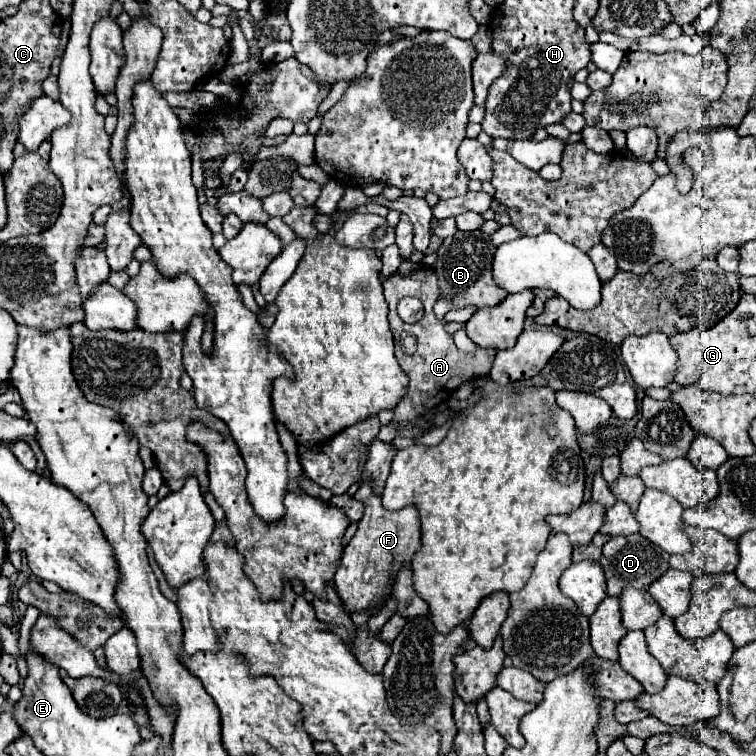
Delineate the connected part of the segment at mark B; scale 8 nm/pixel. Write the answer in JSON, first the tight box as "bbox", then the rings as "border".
{"bbox":[432,230,508,310],"border":[[[480,230],[456,232],[454,236],[444,238],[440,248],[436,250],[438,258],[432,268],[438,274],[440,298],[450,298],[452,310],[460,310],[464,306],[474,306],[476,310],[490,308],[490,306],[498,306],[508,296],[506,290],[494,286],[494,280],[492,280],[494,252],[496,252],[496,246],[492,244],[490,236],[482,234]]]}

